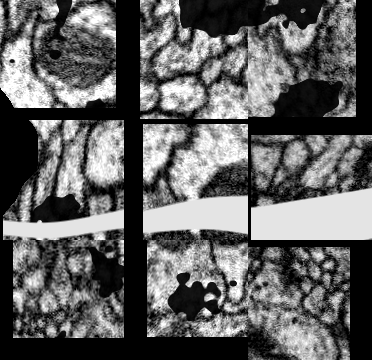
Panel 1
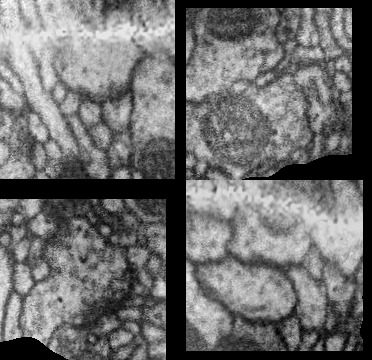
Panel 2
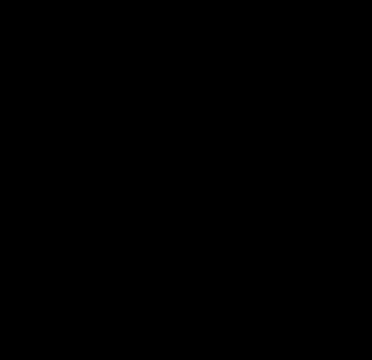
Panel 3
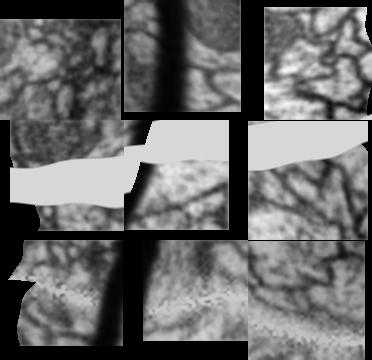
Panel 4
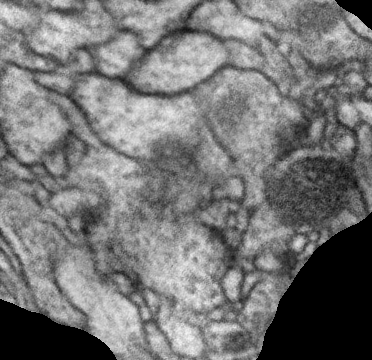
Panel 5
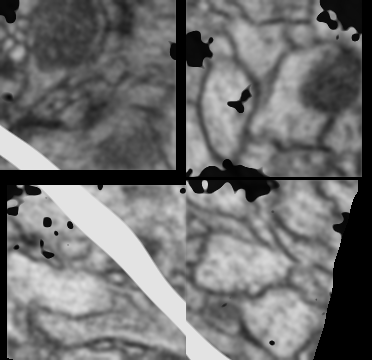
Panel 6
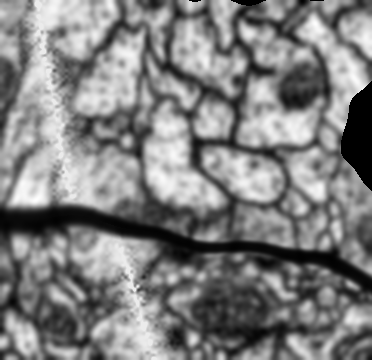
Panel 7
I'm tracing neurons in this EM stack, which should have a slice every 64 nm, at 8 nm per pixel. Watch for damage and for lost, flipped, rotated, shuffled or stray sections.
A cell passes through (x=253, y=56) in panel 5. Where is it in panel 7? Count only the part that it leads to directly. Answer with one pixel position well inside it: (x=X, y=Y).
(x=292, y=203)

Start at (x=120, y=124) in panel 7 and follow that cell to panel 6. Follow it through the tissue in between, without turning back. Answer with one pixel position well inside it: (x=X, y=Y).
(x=189, y=251)

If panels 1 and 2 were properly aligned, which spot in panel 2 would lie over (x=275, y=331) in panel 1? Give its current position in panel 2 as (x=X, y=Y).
(x=82, y=299)

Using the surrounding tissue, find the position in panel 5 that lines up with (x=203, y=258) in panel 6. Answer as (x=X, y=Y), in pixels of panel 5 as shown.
(x=42, y=148)

